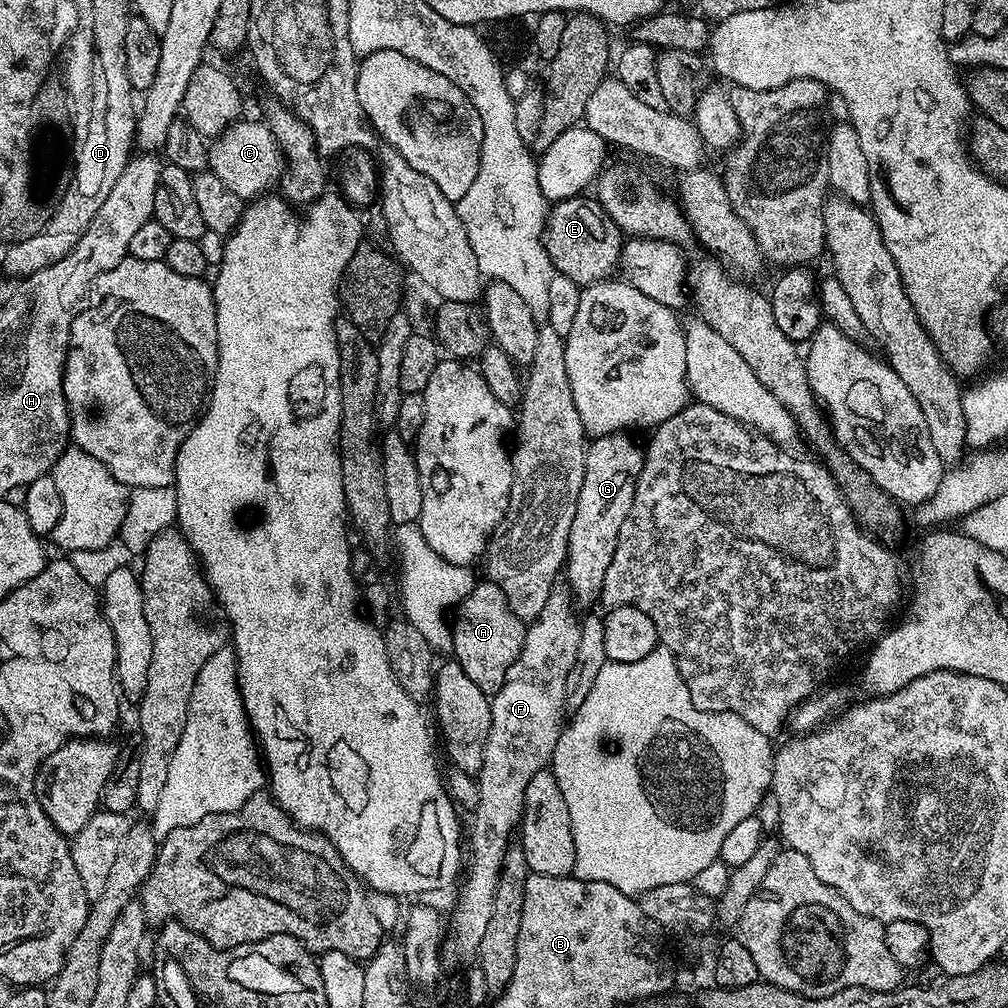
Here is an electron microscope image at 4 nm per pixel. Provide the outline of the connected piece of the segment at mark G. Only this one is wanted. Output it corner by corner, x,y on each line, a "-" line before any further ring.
627,431
611,432
595,437
585,447
586,466
582,474
582,491
578,493
578,510
574,510
574,522
570,526
568,559
566,561
566,587
573,601
584,608
599,601
602,581
610,570
610,558
618,546
618,534
630,506
634,502
634,490
644,465
644,448
631,440

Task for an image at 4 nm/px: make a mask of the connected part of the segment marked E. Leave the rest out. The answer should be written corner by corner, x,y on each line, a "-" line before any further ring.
581,194
557,200
549,207
548,220
544,224
544,249
559,275
568,276
581,286
596,286
617,271
625,237
600,201
586,197

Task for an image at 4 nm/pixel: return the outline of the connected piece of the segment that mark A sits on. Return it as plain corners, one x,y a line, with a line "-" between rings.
484,578
473,583
466,598
455,609
452,625
451,655
466,670
466,675
478,686
478,690
494,694
502,690
510,666
518,658
524,641
525,621
510,610
506,594
492,580

